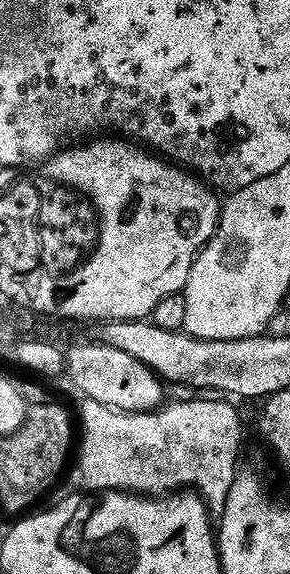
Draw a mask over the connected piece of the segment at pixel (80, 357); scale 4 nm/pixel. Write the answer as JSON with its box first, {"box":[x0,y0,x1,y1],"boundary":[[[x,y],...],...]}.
{"box":[66,341,163,414],"boundary":[[[86,341],[83,347],[69,348],[66,357],[68,379],[71,379],[83,392],[85,398],[100,401],[100,405],[114,411],[129,411],[132,414],[155,412],[163,406],[163,380],[148,369],[136,357],[120,353],[120,349],[105,347],[102,343]]]}

